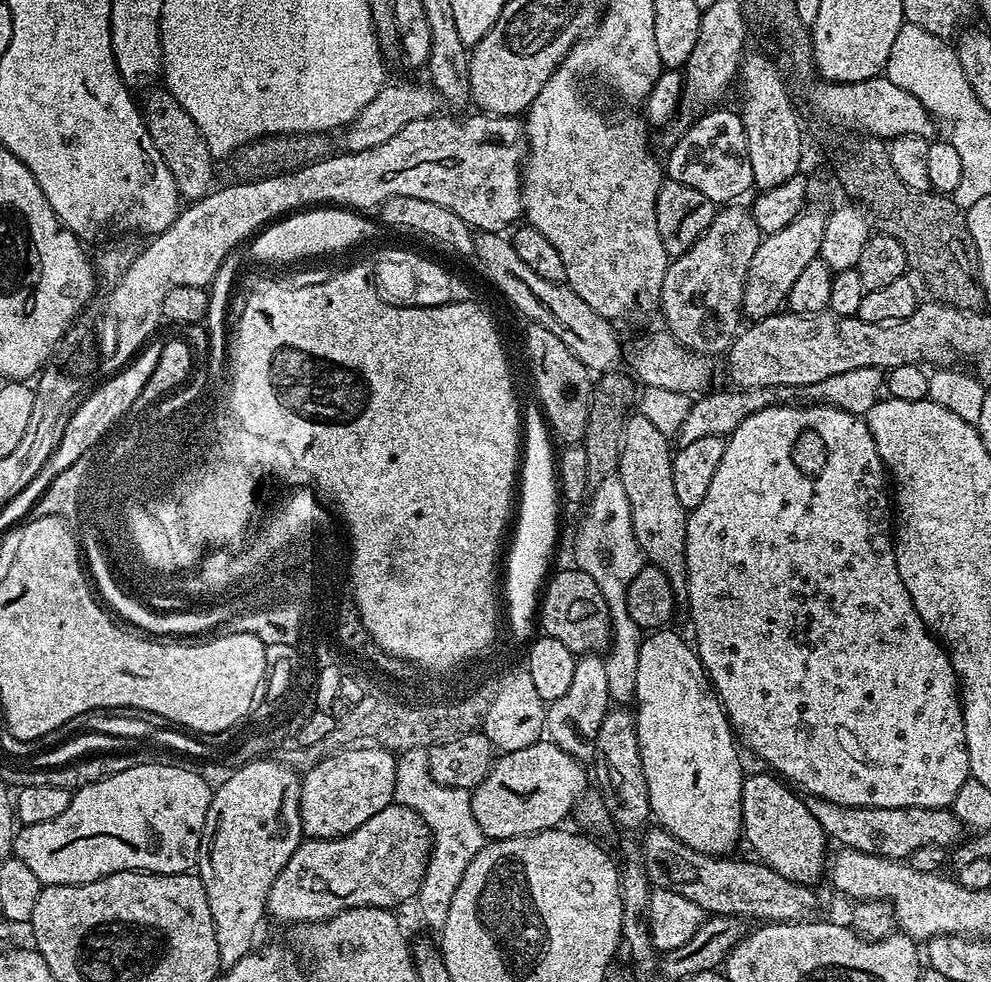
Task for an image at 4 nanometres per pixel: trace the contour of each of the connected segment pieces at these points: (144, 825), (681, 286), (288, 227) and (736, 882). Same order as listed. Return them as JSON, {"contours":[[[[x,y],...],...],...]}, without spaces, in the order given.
{"contours":[[[[133,763],[131,768],[122,770],[122,774],[114,774],[110,778],[102,778],[102,782],[94,782],[90,786],[82,786],[72,792],[72,801],[58,818],[50,822],[38,822],[37,824],[23,825],[16,833],[16,839],[12,842],[12,851],[15,859],[26,862],[30,866],[34,878],[38,878],[41,885],[49,884],[85,884],[106,878],[115,872],[157,872],[160,876],[173,876],[179,872],[191,873],[196,867],[198,850],[202,842],[202,826],[206,826],[206,810],[212,801],[214,788],[207,784],[196,772],[188,768],[179,768],[176,764],[140,764]]],[[[733,202],[721,207],[710,226],[690,246],[688,252],[683,252],[669,263],[666,274],[662,278],[662,286],[658,297],[658,308],[664,311],[667,331],[682,346],[702,356],[716,358],[716,355],[727,353],[733,340],[741,331],[742,309],[744,307],[744,286],[748,277],[748,267],[754,258],[754,250],[758,250],[762,233],[758,222],[754,222],[751,211],[743,208],[743,203]]],[[[321,206],[289,214],[256,233],[251,241],[252,256],[256,260],[277,260],[288,264],[291,260],[304,260],[307,256],[328,256],[331,252],[344,252],[364,240],[368,224],[361,213],[339,206]]],[[[659,826],[650,828],[643,833],[642,851],[648,880],[655,887],[669,888],[674,890],[674,894],[682,894],[682,898],[690,898],[690,902],[698,902],[698,906],[702,906],[704,913],[713,916],[749,916],[756,920],[752,922],[769,924],[799,924],[817,919],[820,900],[816,897],[815,887],[790,882],[790,878],[782,878],[782,874],[754,860],[707,856],[675,840]]]]}

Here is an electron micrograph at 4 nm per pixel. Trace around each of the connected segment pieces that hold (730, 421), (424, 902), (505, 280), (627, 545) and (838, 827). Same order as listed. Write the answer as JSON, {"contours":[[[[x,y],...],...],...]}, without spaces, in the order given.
{"contours":[[[[859,368],[846,370],[846,374],[830,374],[830,378],[822,378],[822,382],[814,382],[801,388],[758,386],[757,388],[727,390],[728,392],[709,391],[692,400],[690,410],[686,414],[686,422],[682,422],[682,426],[675,434],[674,444],[676,448],[685,448],[690,446],[690,442],[698,442],[698,438],[714,438],[715,436],[727,438],[732,435],[734,429],[742,426],[742,422],[746,422],[746,418],[750,418],[750,414],[758,414],[758,410],[766,410],[779,404],[792,404],[796,401],[808,406],[841,408],[850,414],[864,418],[867,417],[869,410],[880,401],[885,388],[886,376],[881,369]]],[[[427,749],[399,753],[396,762],[393,803],[414,810],[427,826],[433,842],[427,870],[416,895],[423,920],[435,930],[443,929],[450,910],[451,899],[474,855],[481,852],[486,837],[475,821],[471,793],[465,788],[446,788],[434,782],[430,774]]],[[[476,232],[475,259],[480,259],[488,280],[525,316],[525,321],[550,330],[550,334],[562,338],[570,346],[570,354],[578,358],[593,374],[611,373],[620,360],[620,340],[616,337],[613,321],[599,316],[567,283],[546,282],[518,258],[511,239],[499,232]]],[[[619,475],[606,478],[590,494],[588,509],[576,528],[576,545],[572,552],[576,555],[575,567],[585,571],[593,578],[608,604],[609,622],[611,624],[611,643],[606,649],[606,682],[610,686],[609,701],[616,706],[628,706],[635,701],[638,686],[638,654],[644,641],[645,629],[630,618],[626,606],[626,594],[630,582],[646,565],[644,555],[640,552],[638,538],[634,538],[634,522],[630,518],[630,498],[626,498]]],[[[808,796],[806,800],[810,814],[814,814],[814,818],[818,818],[818,826],[822,826],[825,836],[829,841],[835,842],[840,848],[849,848],[850,850],[858,850],[862,854],[874,854],[881,856],[887,860],[902,860],[907,861],[913,854],[914,850],[922,850],[922,846],[942,846],[948,848],[955,845],[961,839],[962,825],[956,813],[952,811],[951,807],[947,808],[867,808],[866,806],[838,806],[838,802],[830,802],[826,798],[818,798],[816,796]]]]}

